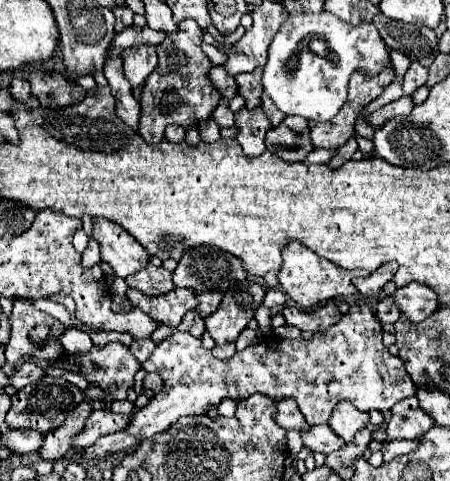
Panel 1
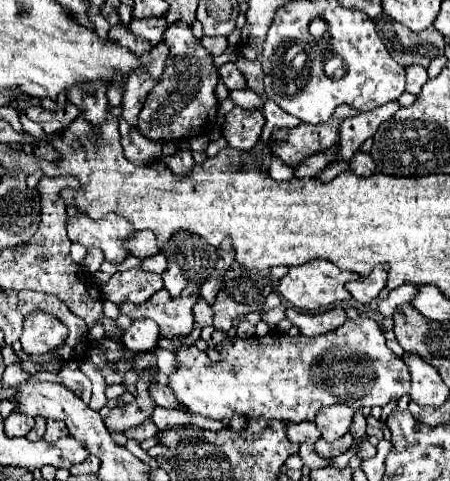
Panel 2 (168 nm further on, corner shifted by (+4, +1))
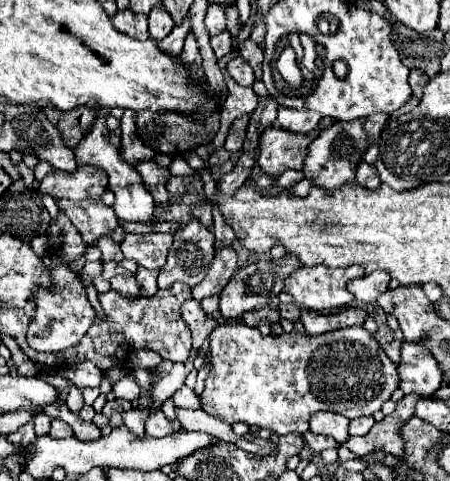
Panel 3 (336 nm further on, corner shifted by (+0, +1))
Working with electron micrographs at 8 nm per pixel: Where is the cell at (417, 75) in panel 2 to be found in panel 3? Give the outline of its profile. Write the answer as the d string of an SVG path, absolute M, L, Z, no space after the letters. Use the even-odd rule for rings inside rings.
M417 69L411 71L411 75L409 75L409 85L411 85L413 95L415 95L417 99L423 97L423 87L425 87L427 81L429 81L429 77L427 77L423 71L417 71Z

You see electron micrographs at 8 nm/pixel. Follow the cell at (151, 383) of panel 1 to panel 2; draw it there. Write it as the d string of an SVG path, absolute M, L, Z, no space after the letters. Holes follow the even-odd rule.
M151 381L149 393L151 393L151 399L155 401L155 405L167 407L167 409L181 409L181 405L175 401L173 391L171 391L167 385L161 385L161 383L157 383L157 381Z

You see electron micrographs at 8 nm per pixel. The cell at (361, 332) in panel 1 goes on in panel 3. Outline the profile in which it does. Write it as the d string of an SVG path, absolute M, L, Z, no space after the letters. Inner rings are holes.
M241 323L217 325L211 333L211 371L201 395L201 407L227 423L243 421L275 431L277 435L305 433L309 429L309 417L317 411L333 411L347 419L361 415L373 415L385 401L391 399L399 387L397 365L381 349L379 341L365 331L365 327L347 327L329 331L325 335L301 335L297 331L283 333L279 337L263 337L255 327Z

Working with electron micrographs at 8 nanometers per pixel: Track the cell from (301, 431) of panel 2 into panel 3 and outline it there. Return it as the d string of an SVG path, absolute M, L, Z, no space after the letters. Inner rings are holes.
M307 431L307 433L303 435L303 439L305 439L305 443L309 445L309 449L315 451L315 453L321 453L321 451L331 449L331 447L335 447L335 449L339 447L337 441L333 441L333 437L327 437L327 435L315 435L315 433L311 433L311 431Z

